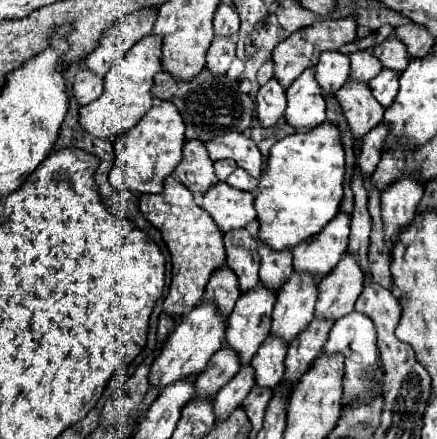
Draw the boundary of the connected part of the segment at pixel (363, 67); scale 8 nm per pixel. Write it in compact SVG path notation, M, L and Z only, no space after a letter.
M371 50L355 52L353 56L349 56L349 60L351 60L349 80L353 82L369 82L381 72L381 64L377 64L377 58L371 54Z

